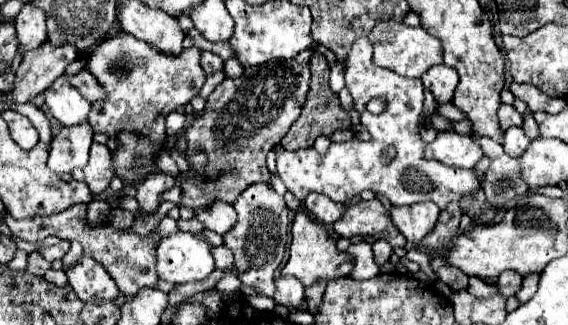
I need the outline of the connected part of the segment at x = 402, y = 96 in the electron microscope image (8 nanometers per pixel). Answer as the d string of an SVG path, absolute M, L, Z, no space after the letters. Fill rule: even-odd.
M367 38L355 40L347 64L345 64L345 82L347 90L353 96L355 108L359 110L361 124L371 132L373 140L361 142L341 142L331 144L325 154L317 154L313 148L287 152L283 150L277 156L277 174L285 182L287 190L301 202L311 192L323 192L335 202L349 202L353 196L363 190L381 192L395 206L409 206L415 202L431 200L439 208L445 208L449 202L463 198L465 194L475 194L479 180L473 170L455 170L439 162L429 162L423 158L423 142L419 138L419 118L423 110L423 84L419 78L403 78L387 68L381 68L373 62L373 46ZM371 98L385 98L387 110L379 116L367 112L365 104ZM395 146L397 156L385 158L385 150Z

